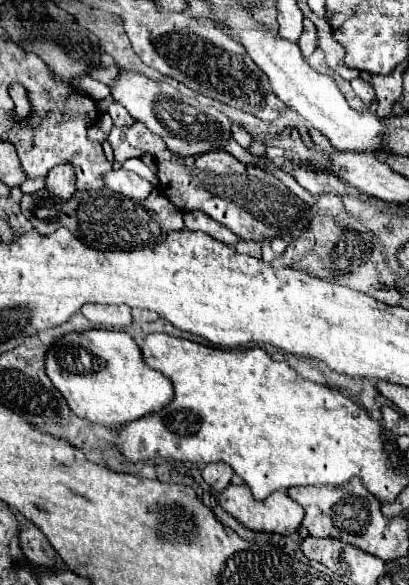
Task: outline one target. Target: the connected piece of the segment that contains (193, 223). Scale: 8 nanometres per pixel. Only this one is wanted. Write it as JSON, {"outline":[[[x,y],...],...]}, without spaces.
{"outline":[[[200,210],[198,212],[184,212],[184,224],[188,230],[200,230],[200,232],[204,232],[204,234],[208,234],[228,246],[234,246],[240,242],[240,238],[232,230],[224,228],[220,222],[212,220],[210,216],[206,216]]]}

